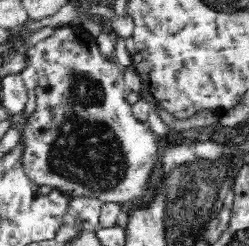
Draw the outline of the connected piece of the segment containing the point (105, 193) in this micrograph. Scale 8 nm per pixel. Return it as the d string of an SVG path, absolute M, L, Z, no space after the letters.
M66 24L64 27L58 27L46 39L28 48L26 53L29 64L36 67L39 78L38 87L34 90L37 97L36 108L31 114L28 124L26 124L26 130L24 130L23 169L28 178L38 186L51 186L70 197L87 196L100 199L103 203L114 202L120 203L123 206L130 204L136 199L141 200L151 183L151 178L155 177L155 162L159 160L158 139L156 139L156 135L150 130L147 122L142 122L135 117L132 105L126 100L128 90L123 80L123 69L115 59L107 60L103 57L94 37L80 25Z

